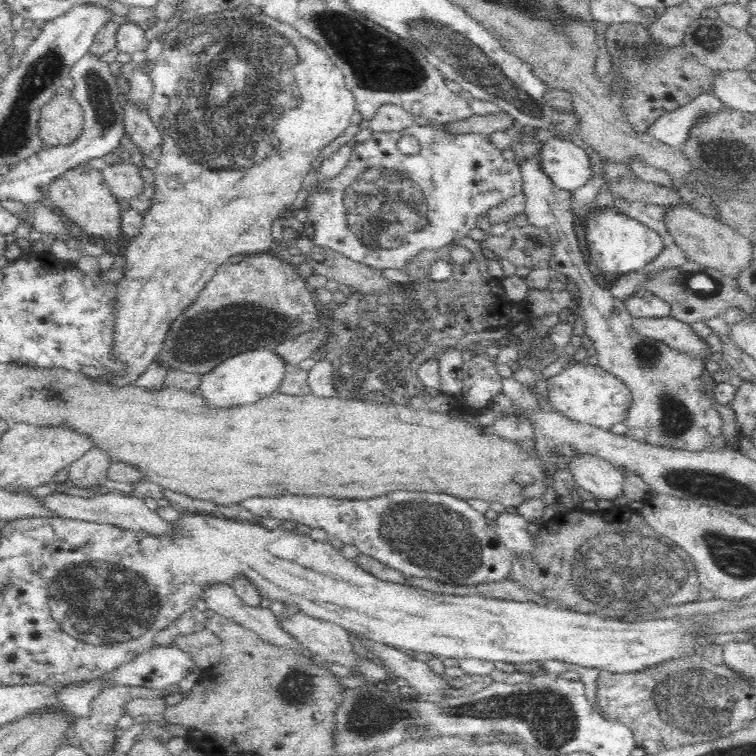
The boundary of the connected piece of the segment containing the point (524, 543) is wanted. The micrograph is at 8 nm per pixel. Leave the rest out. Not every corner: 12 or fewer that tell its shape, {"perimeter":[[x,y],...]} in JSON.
{"perimeter":[[500,512],[497,538],[513,552],[532,550],[528,522],[521,514]]}

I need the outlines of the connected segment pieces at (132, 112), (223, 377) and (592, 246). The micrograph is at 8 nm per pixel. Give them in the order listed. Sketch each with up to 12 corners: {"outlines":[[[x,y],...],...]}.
{"outlines":[[[128,103],[125,132],[143,154],[157,155],[162,137],[147,112]],[[274,348],[229,356],[201,376],[212,404],[276,393],[288,359]],[[593,212],[585,238],[606,274],[647,267],[666,239],[641,222]]]}

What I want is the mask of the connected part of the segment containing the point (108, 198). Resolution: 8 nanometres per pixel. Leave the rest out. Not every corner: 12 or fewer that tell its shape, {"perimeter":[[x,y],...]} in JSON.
{"perimeter":[[75,164],[48,202],[89,236],[120,240],[122,205],[104,173]]}

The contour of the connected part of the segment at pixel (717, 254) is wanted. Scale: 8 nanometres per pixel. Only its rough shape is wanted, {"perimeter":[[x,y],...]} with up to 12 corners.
{"perimeter":[[678,201],[663,206],[667,238],[688,261],[736,276],[753,246]]}

